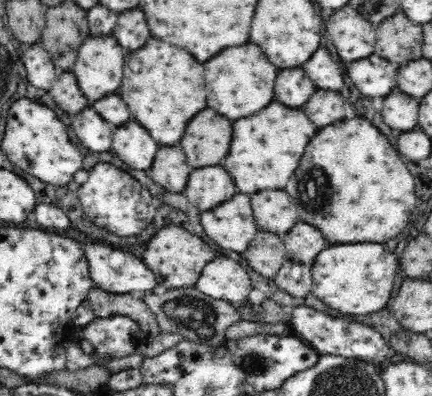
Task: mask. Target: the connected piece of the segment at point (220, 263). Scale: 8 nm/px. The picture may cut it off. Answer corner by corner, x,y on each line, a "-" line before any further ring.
216,253
203,268
195,288
205,296
238,306
248,302
248,293
252,289
250,282
250,276
239,262

